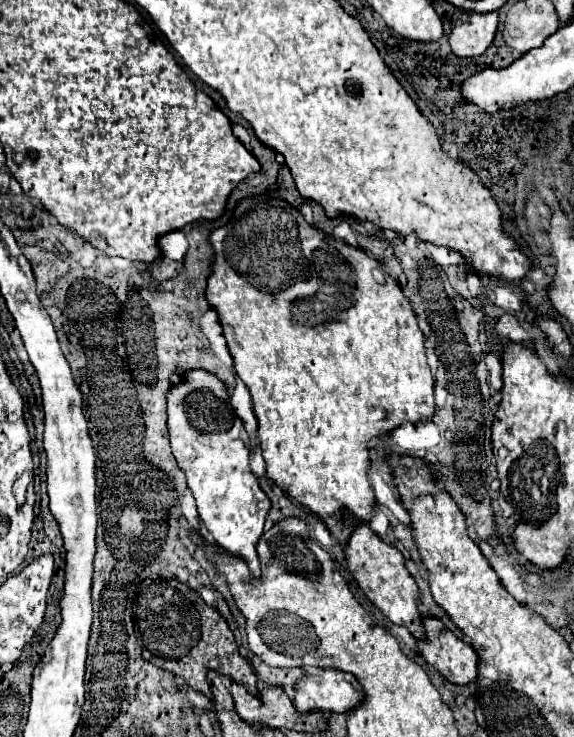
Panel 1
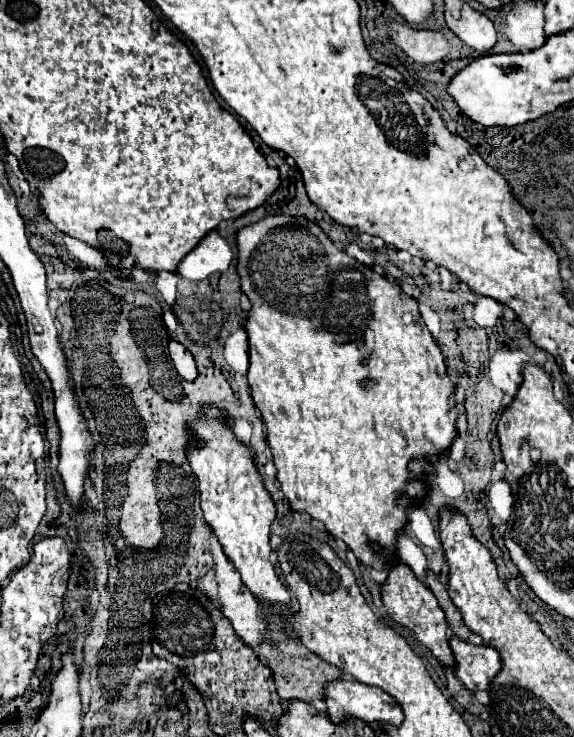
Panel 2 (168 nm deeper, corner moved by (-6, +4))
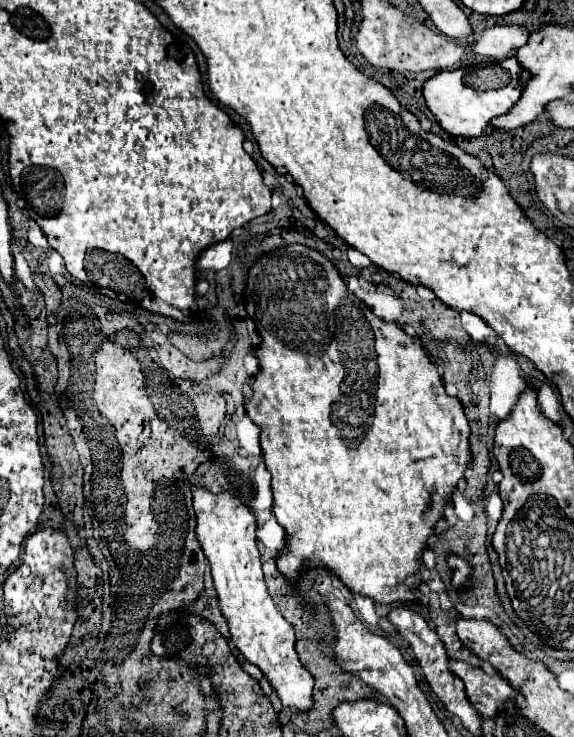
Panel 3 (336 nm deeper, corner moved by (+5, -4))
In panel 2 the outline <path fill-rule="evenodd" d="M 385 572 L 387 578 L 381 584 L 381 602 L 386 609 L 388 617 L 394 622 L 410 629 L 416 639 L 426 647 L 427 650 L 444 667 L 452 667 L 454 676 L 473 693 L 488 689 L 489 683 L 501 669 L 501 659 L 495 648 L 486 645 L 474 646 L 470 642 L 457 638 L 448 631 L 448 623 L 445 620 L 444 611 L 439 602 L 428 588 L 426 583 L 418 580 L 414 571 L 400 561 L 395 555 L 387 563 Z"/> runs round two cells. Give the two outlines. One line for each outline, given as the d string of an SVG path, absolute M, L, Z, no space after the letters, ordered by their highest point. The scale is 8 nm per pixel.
M395 555L387 563L385 572L387 578L381 584L381 602L386 609L388 617L394 622L401 624L410 629L416 636L416 639L426 647L427 650L441 663L444 667L454 666L454 657L449 645L450 631L448 623L445 620L444 611L440 608L439 602L428 588L426 583L418 580L414 571L400 561L398 555Z
M450 634L449 645L454 657L454 676L473 693L488 689L489 683L501 669L501 659L495 648L474 646Z

